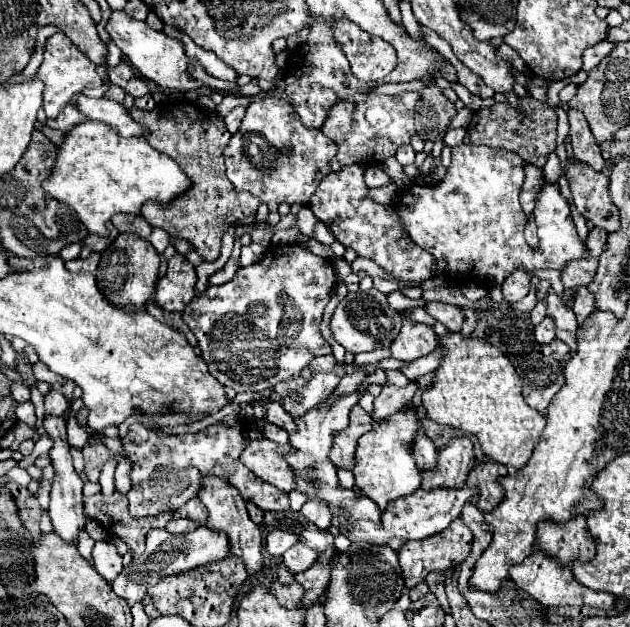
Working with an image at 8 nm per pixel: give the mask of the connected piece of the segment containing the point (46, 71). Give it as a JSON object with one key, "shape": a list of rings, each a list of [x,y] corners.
{"shape":[[[55,33],[45,41],[45,53],[43,53],[43,63],[37,71],[37,77],[45,83],[43,91],[43,109],[47,117],[55,119],[65,105],[71,101],[73,95],[87,87],[101,87],[101,77],[95,73],[95,65],[67,39],[63,33]]]}

